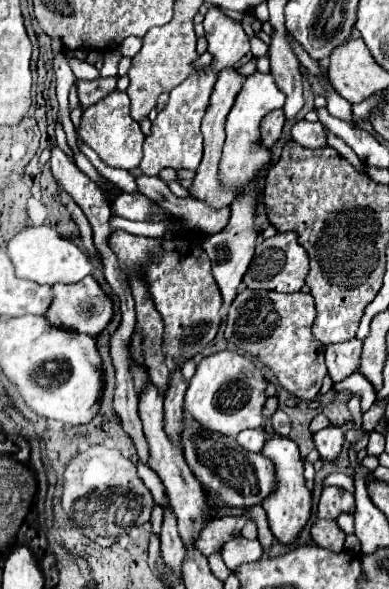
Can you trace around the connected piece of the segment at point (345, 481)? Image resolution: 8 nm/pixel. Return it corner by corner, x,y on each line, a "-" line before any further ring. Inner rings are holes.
335,472
330,474
328,477
324,479
325,486
342,486
346,488
349,492
354,494
355,486
352,477
349,477
341,472

